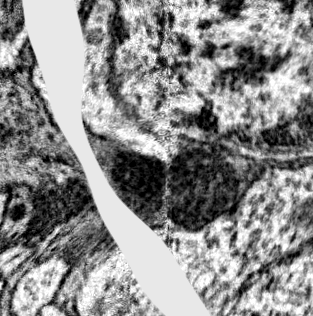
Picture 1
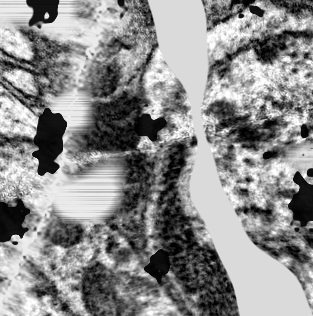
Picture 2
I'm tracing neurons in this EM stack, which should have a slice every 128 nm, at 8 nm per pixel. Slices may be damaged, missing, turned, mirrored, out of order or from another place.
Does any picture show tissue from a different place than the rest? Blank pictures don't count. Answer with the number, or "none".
none

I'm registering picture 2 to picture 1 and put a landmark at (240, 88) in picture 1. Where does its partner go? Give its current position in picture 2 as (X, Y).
(247, 197)

